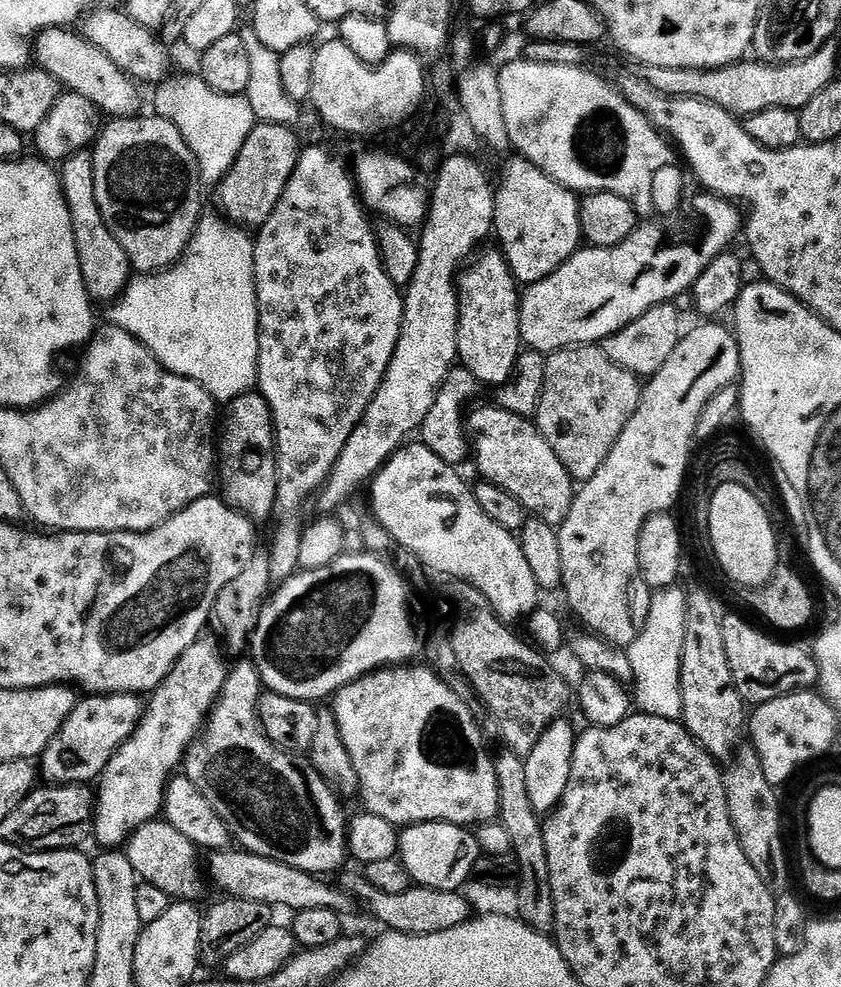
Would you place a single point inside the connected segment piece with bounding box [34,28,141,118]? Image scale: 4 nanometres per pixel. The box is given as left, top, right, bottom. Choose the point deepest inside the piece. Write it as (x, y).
(78, 66)

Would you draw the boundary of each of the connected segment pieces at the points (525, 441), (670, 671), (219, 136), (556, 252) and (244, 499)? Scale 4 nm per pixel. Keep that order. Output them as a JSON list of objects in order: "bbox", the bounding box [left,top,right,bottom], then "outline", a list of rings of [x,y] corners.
[{"bbox":[466,406,574,526],"outline":[[[493,406],[474,409],[472,417],[469,420],[467,417],[466,428],[471,435],[472,432],[476,435],[476,468],[484,475],[481,477],[487,483],[506,490],[506,494],[514,494],[525,513],[559,526],[566,514],[570,514],[574,481],[539,427],[529,417]]]},{"bbox":[626,586,688,720],"outline":[[[680,586],[661,588],[653,591],[651,595],[652,601],[648,604],[648,613],[642,616],[642,627],[637,631],[636,640],[626,648],[630,666],[634,666],[634,704],[639,711],[651,716],[680,720],[680,659],[684,623],[688,613],[688,596]]]},{"bbox":[155,74,258,162],"outline":[[[196,74],[175,76],[165,80],[155,89],[155,115],[166,118],[180,131],[197,161],[225,160],[225,162],[231,162],[235,160],[250,130],[258,123],[255,114],[251,112],[250,102],[247,101],[246,96],[218,94],[210,90],[210,86],[206,86],[206,82]]]},{"bbox":[494,155,582,286],"outline":[[[513,155],[513,160],[509,162],[504,168],[504,173],[500,176],[500,184],[498,180],[498,187],[495,189],[494,195],[496,201],[494,202],[494,236],[495,239],[500,239],[498,245],[499,251],[504,257],[504,261],[508,263],[508,269],[512,271],[512,276],[521,285],[527,286],[529,284],[537,284],[540,280],[546,279],[550,274],[554,274],[554,270],[558,270],[566,263],[572,255],[581,247],[582,233],[580,230],[580,200],[577,193],[571,192],[566,186],[562,186],[554,178],[550,178],[538,166],[534,166],[534,162],[525,160],[523,156]]]},{"bbox":[218,390,278,522],"outline":[[[253,390],[244,396],[239,396],[233,400],[227,401],[225,410],[222,412],[222,420],[224,416],[224,429],[219,429],[218,432],[218,489],[219,495],[222,499],[228,503],[232,508],[236,508],[238,511],[244,513],[245,516],[251,518],[253,521],[259,522],[263,516],[268,516],[272,512],[272,507],[275,509],[278,504],[278,485],[276,483],[276,457],[274,455],[274,433],[272,431],[272,415],[268,410],[268,404],[264,400],[263,396],[260,395],[259,391]]]}]

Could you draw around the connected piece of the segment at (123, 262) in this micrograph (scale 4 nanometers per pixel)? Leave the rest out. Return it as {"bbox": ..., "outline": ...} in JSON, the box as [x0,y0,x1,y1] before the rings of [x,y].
{"bbox":[59,150,134,302],"outline":[[[83,150],[73,153],[59,165],[60,189],[64,192],[66,206],[70,210],[70,222],[74,226],[74,242],[78,250],[78,262],[82,266],[82,278],[93,301],[111,302],[128,287],[134,269],[126,258],[126,250],[118,246],[114,234],[102,222],[98,202],[94,198],[94,166],[92,152]]]}

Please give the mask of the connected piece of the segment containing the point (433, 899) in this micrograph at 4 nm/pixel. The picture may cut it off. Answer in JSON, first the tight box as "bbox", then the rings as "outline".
{"bbox":[348,878,470,936],"outline":[[[356,878],[348,884],[348,888],[360,899],[360,904],[385,929],[393,932],[405,932],[408,936],[425,936],[438,934],[442,930],[450,930],[459,924],[465,924],[470,919],[470,907],[460,897],[456,890],[447,892],[437,888],[421,888],[413,886],[402,894],[386,894],[382,890],[370,886],[362,878]]]}

